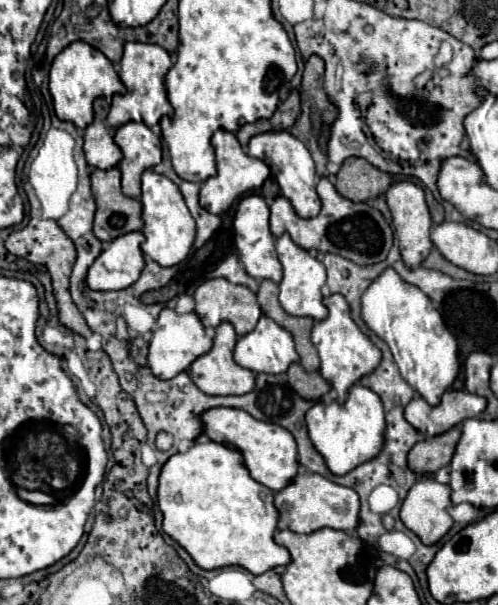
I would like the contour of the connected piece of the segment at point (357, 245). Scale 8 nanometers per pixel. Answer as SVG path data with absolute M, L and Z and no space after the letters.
M323 177L317 183L317 193L321 197L323 207L321 207L321 213L311 219L299 217L293 211L293 205L283 195L275 197L275 201L271 203L271 233L275 237L289 233L291 239L307 251L317 249L317 251L325 251L325 253L327 251L339 253L341 257L347 257L359 265L383 261L387 257L387 253L393 245L393 231L379 209L375 209L369 203L353 203L353 201L341 197L335 191L329 177Z

